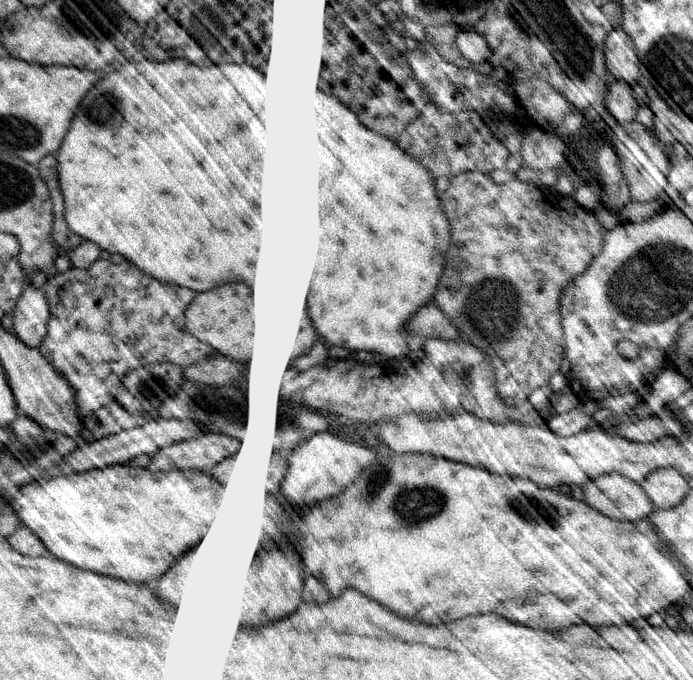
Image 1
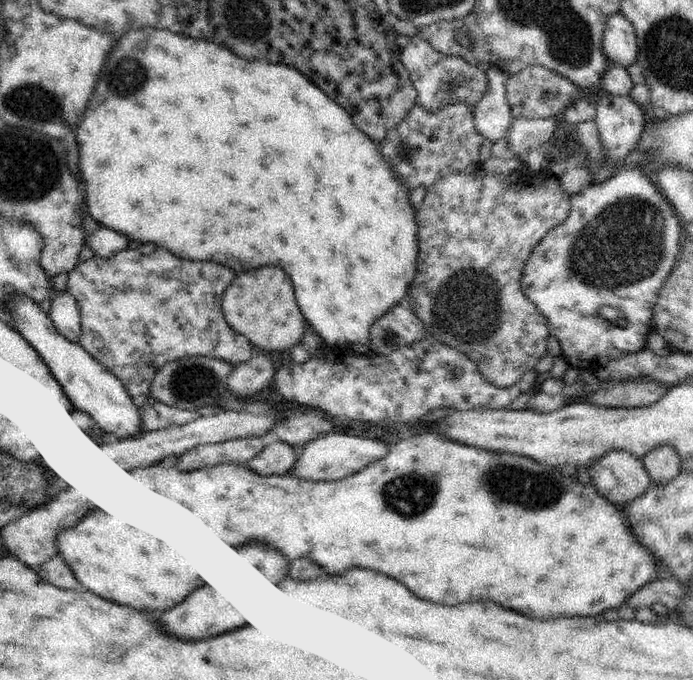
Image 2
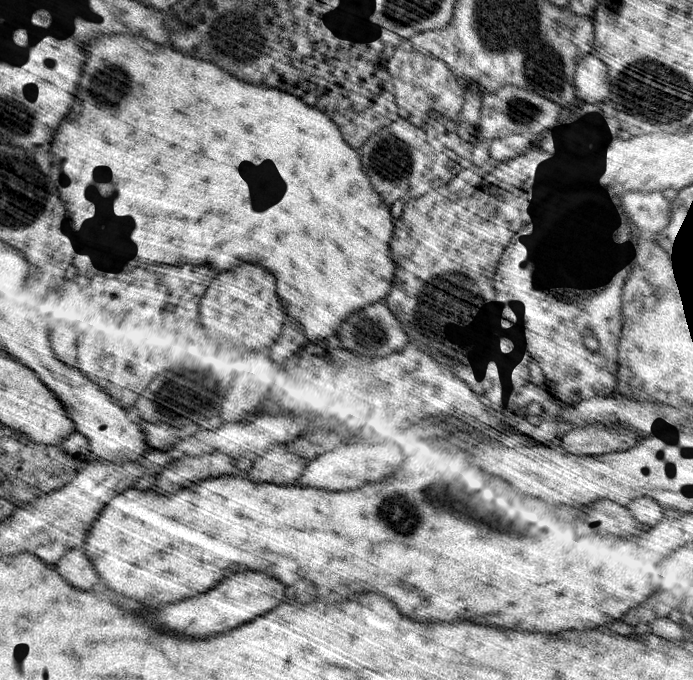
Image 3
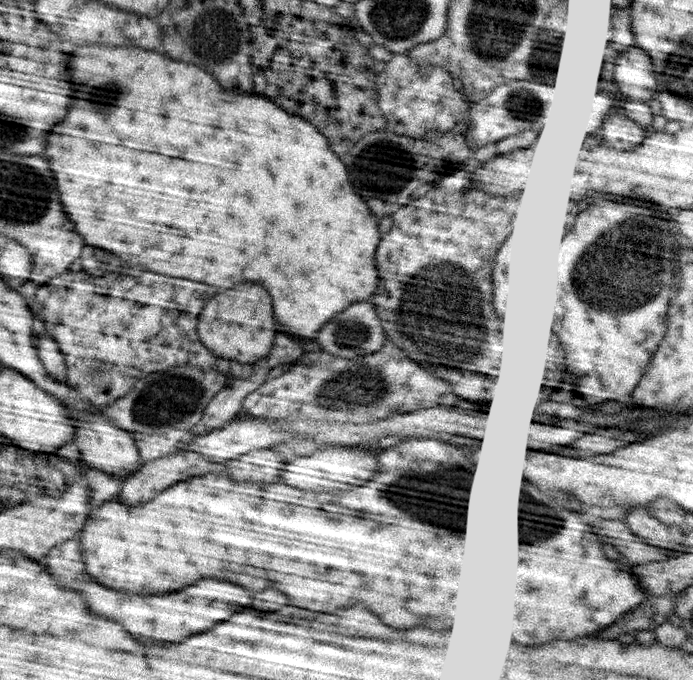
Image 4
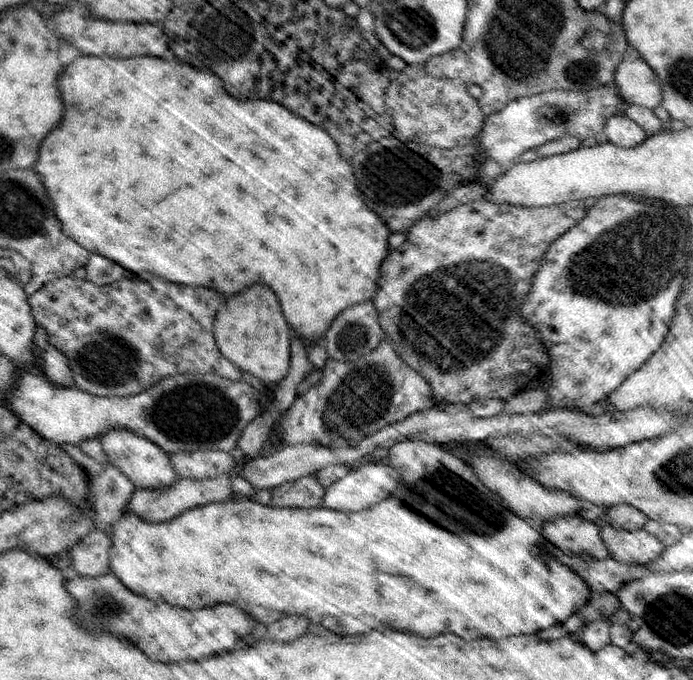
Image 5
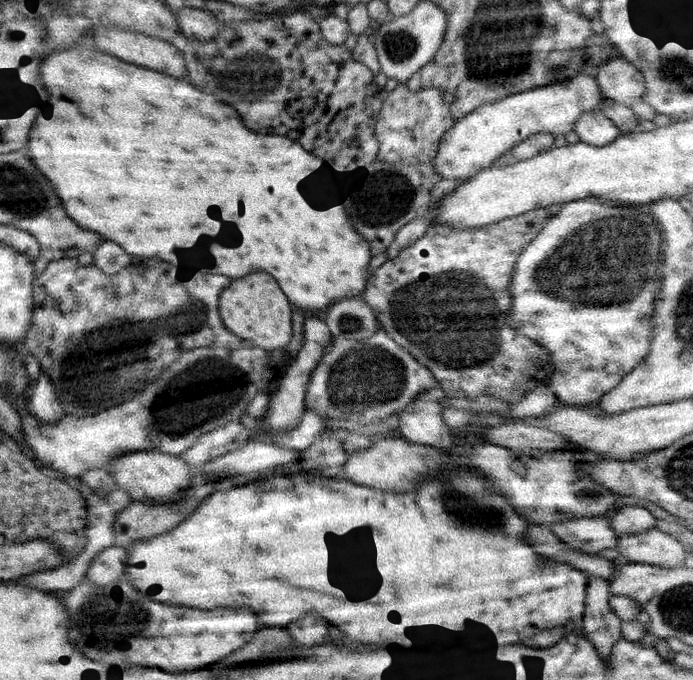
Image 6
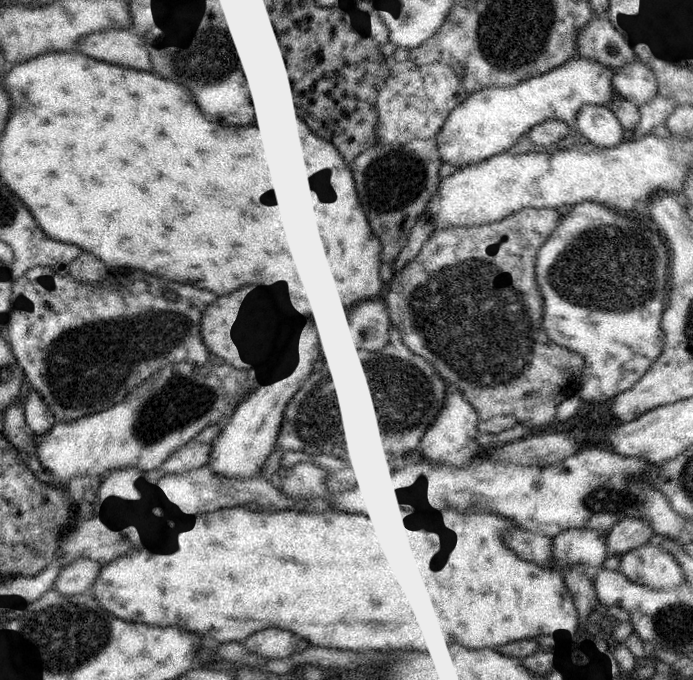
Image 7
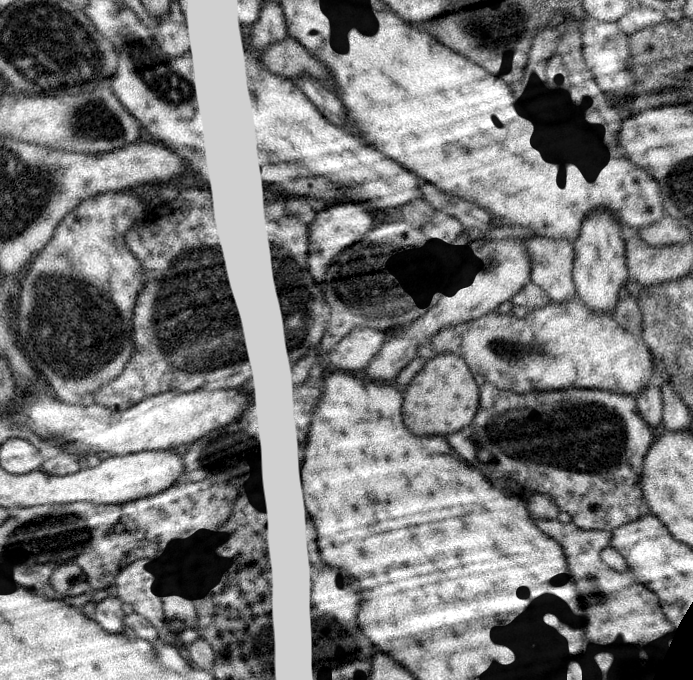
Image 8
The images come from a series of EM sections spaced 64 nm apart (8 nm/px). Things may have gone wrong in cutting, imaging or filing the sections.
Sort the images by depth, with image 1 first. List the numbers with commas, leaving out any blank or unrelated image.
1, 2, 3, 4, 5, 6, 7, 8

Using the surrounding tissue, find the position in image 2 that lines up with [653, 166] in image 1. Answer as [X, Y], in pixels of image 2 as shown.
[631, 133]

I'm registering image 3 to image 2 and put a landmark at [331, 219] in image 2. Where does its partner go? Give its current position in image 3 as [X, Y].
[314, 217]

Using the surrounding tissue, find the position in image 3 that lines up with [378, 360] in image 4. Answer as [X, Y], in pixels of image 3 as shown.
[396, 360]

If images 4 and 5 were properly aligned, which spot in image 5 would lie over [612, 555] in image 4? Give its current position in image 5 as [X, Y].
[573, 551]

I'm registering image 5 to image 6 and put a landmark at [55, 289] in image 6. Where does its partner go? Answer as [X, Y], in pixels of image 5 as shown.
[50, 300]

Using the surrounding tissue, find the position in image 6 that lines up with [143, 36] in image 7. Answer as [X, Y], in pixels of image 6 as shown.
[185, 50]

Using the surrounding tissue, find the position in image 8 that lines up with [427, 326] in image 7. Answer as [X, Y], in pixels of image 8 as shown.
[295, 320]

